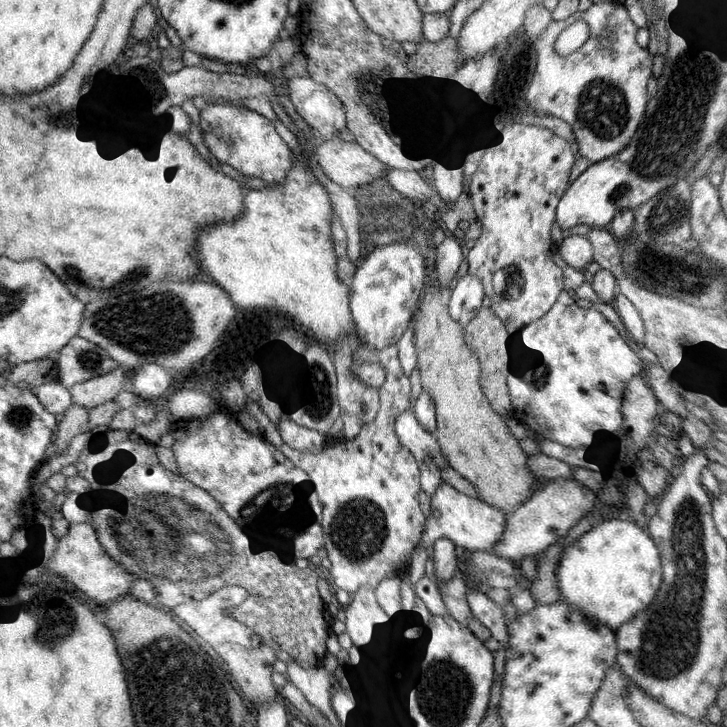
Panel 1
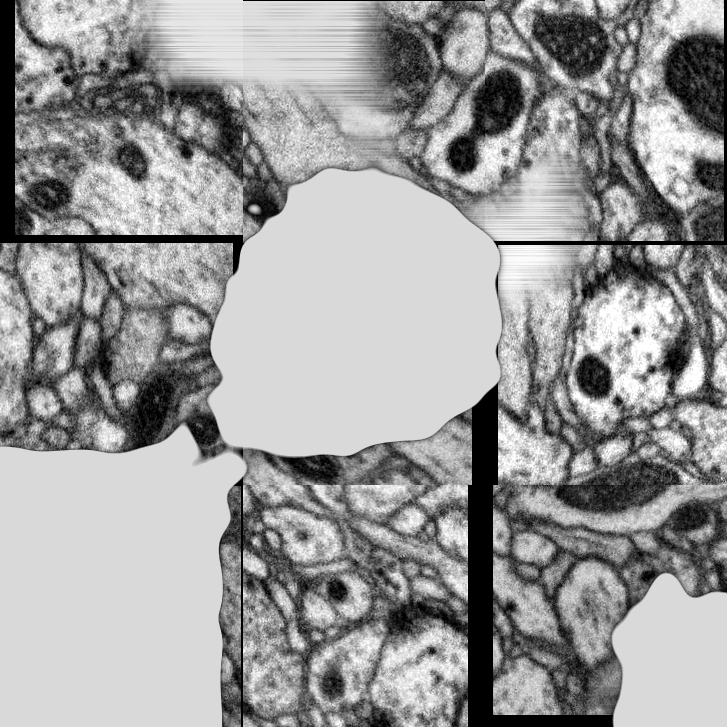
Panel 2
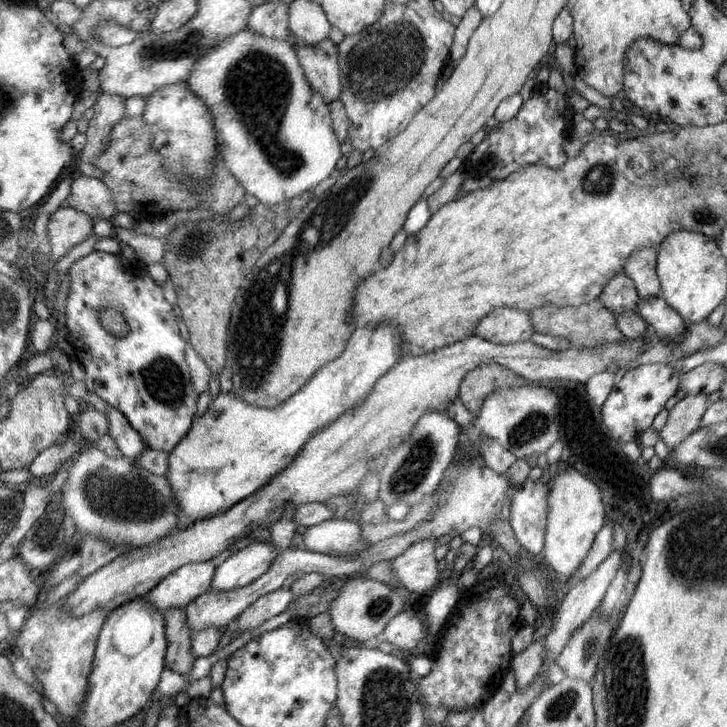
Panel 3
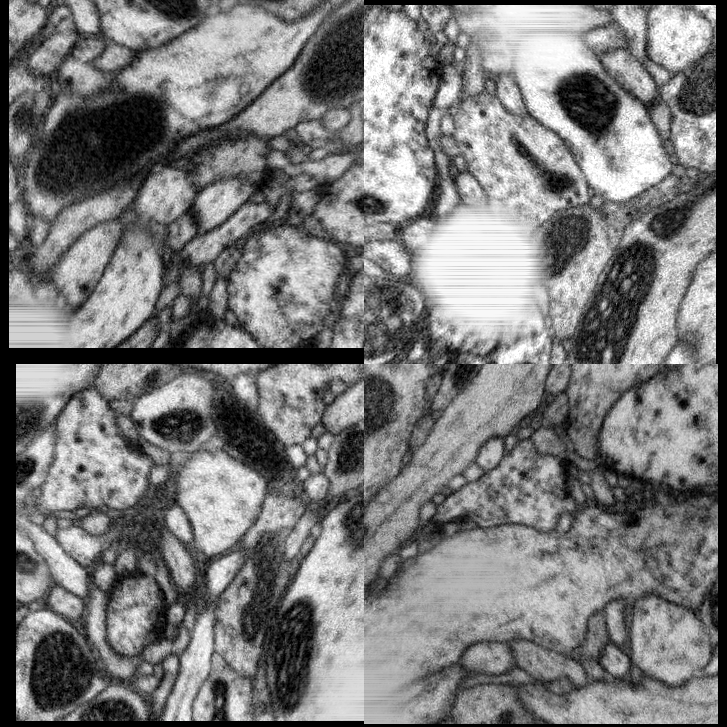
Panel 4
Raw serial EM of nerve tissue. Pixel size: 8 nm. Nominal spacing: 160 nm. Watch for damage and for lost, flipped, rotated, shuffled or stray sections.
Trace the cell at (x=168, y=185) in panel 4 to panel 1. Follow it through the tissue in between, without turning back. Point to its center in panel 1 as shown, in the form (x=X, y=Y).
(x=470, y=524)

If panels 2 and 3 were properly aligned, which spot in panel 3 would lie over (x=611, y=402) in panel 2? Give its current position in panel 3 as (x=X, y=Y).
(x=141, y=395)

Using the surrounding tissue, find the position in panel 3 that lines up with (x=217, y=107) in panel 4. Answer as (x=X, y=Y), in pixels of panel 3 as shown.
(x=216, y=505)

